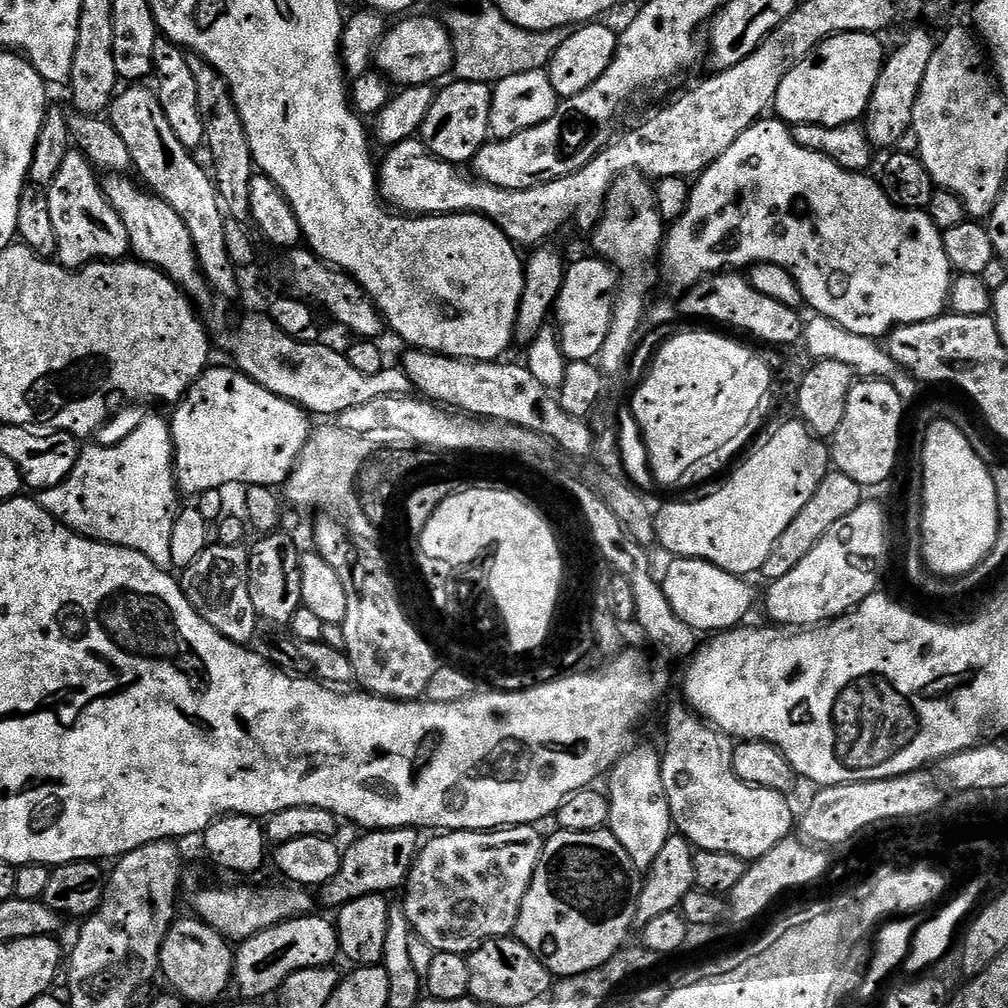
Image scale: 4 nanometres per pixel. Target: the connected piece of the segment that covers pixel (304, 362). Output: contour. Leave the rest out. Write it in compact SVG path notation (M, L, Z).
M267 314L246 317L240 328L225 334L224 344L232 355L231 363L239 371L258 382L258 386L266 386L266 390L300 405L313 417L336 418L341 412L354 406L374 402L374 398L406 396L413 391L410 378L404 373L403 367L386 366L378 374L369 376L358 374L358 370L350 366L343 351L335 352L334 349L327 348L324 342L298 342L282 334L282 330L278 330L272 317Z

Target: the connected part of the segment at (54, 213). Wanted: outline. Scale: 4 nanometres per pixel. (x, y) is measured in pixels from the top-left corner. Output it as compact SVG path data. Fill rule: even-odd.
M70 150L62 167L46 191L50 202L50 219L56 231L56 256L64 268L79 270L97 262L115 262L129 255L126 226L106 198L97 169L79 150Z

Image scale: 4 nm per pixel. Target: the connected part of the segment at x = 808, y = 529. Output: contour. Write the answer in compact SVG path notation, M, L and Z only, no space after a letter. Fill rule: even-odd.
M829 470L822 478L822 482L818 482L814 498L810 498L810 502L802 506L798 518L794 518L794 522L790 522L790 526L782 530L782 536L778 538L778 542L774 542L774 548L770 550L770 558L766 558L766 562L760 567L759 575L765 576L765 581L768 582L786 578L786 574L790 574L790 570L794 570L794 566L798 566L798 562L802 562L802 558L806 558L806 554L810 554L810 550L814 550L814 546L822 542L822 534L826 534L826 530L834 526L834 522L846 518L846 514L858 510L858 506L864 503L865 499L865 489L861 488L858 482L854 482L854 478Z

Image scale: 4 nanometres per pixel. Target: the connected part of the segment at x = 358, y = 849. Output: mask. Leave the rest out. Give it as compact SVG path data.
M386 828L383 830L368 830L363 833L361 840L353 842L349 848L343 849L340 858L340 873L323 889L324 896L333 906L349 904L354 898L374 896L377 894L392 894L392 891L403 889L408 879L412 863L422 847L422 836L415 828Z

